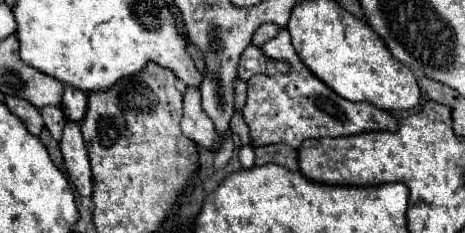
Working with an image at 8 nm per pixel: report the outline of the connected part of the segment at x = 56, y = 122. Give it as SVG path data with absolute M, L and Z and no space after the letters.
M47 105L41 109L41 115L43 115L43 121L47 125L47 129L51 131L53 139L61 139L61 131L63 131L63 125L65 125L65 113L61 111L59 105Z

